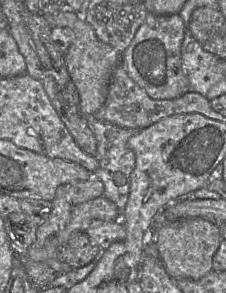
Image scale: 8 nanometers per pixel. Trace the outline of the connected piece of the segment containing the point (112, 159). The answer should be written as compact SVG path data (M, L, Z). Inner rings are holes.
M94 116L89 117L89 124L97 140L95 158L99 163L94 172L104 184L103 196L114 202L122 215L128 202L131 184L131 173L136 165L135 153L128 147L128 140L140 130L121 128L116 125L100 121Z

